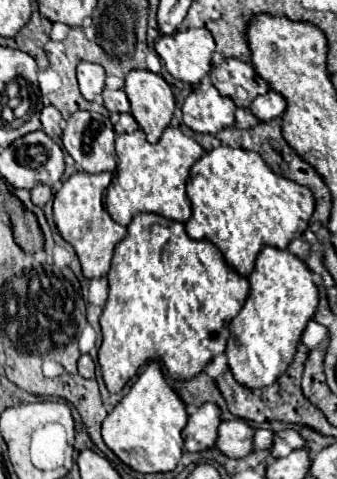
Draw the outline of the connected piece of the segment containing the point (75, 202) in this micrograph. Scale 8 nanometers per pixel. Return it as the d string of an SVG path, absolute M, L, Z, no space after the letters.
M75 173L71 175L63 187L55 193L53 199L53 219L55 225L61 233L61 237L73 245L79 263L83 267L83 275L93 279L93 277L103 277L109 271L111 257L115 251L115 245L125 237L127 229L111 219L111 215L103 207L103 195L111 183L111 173Z

